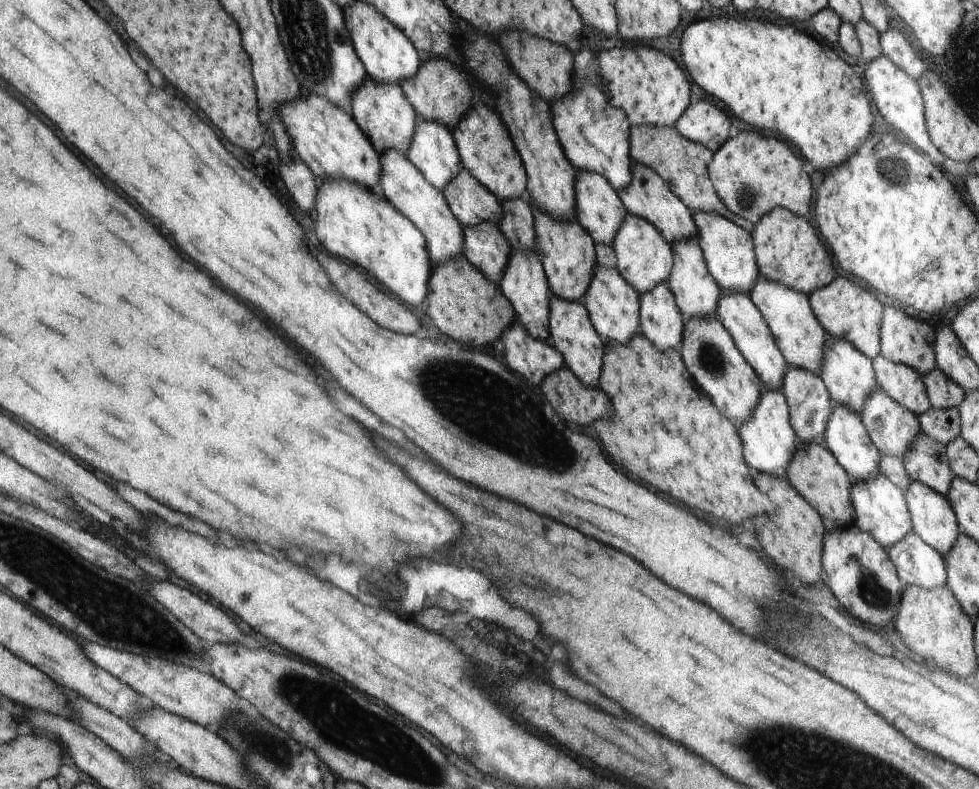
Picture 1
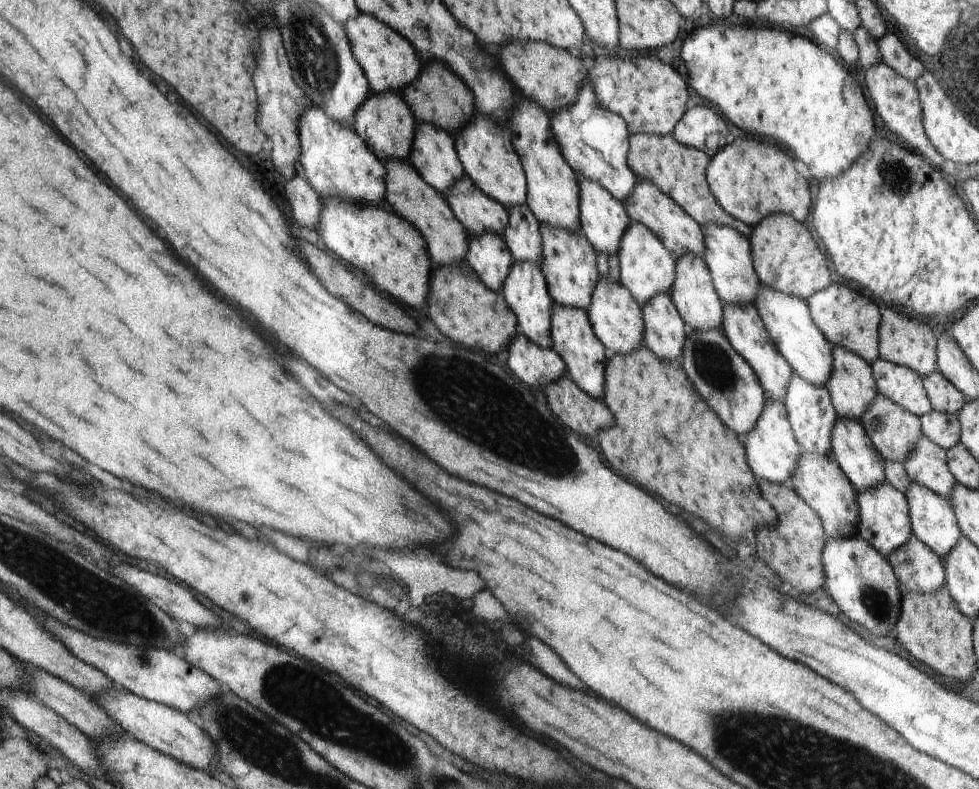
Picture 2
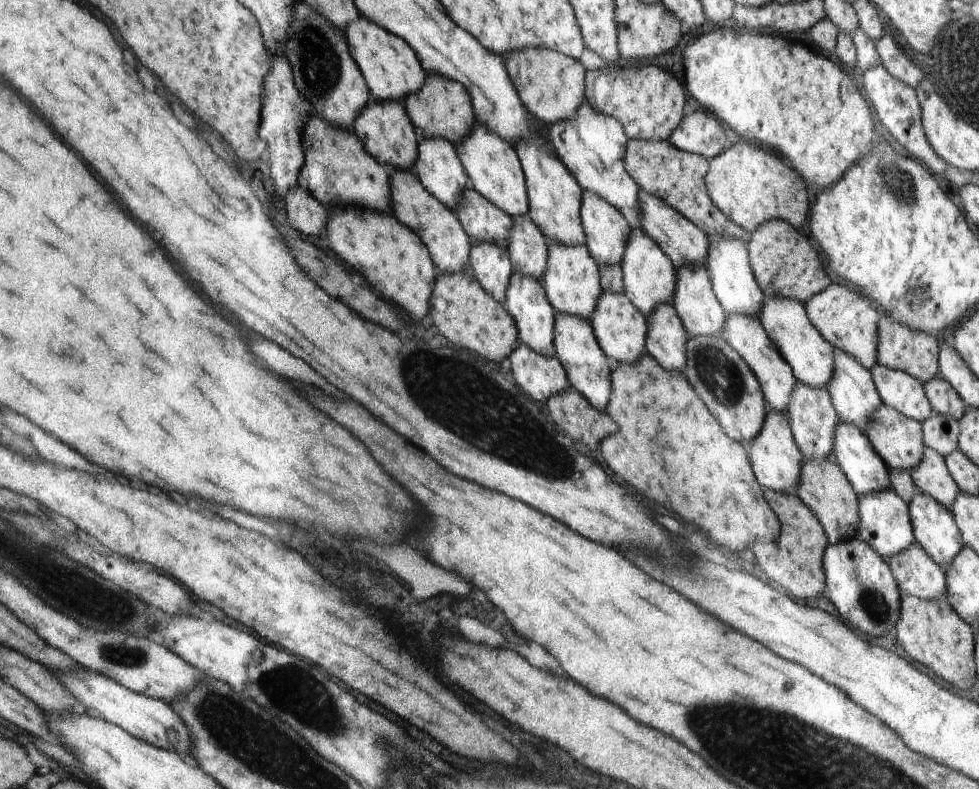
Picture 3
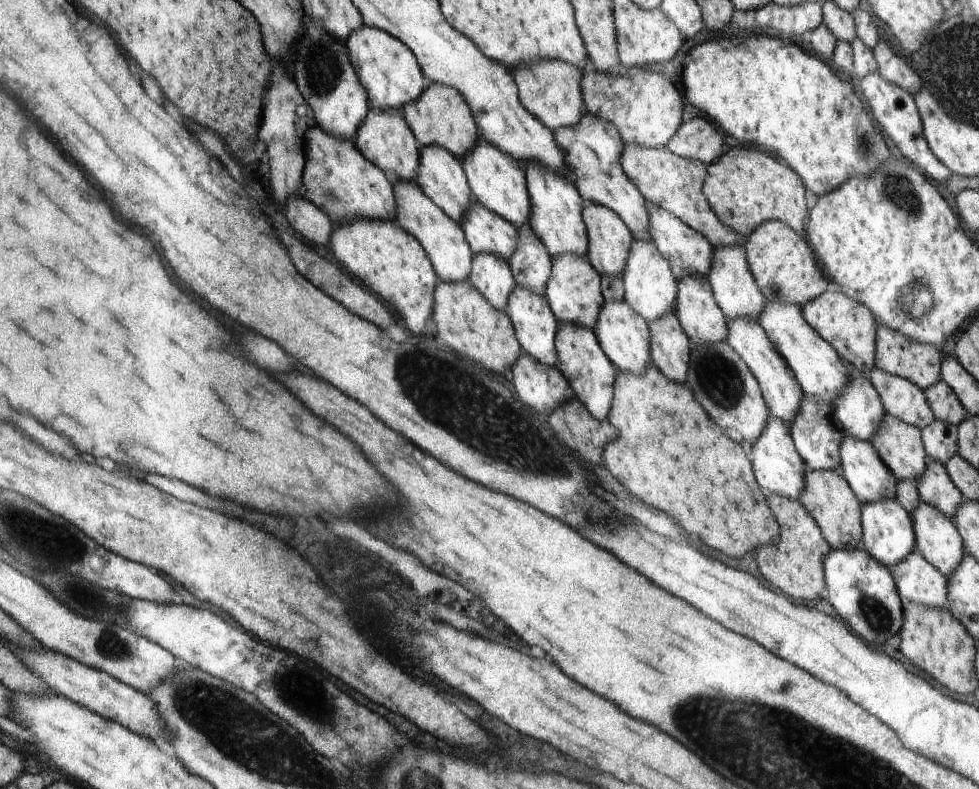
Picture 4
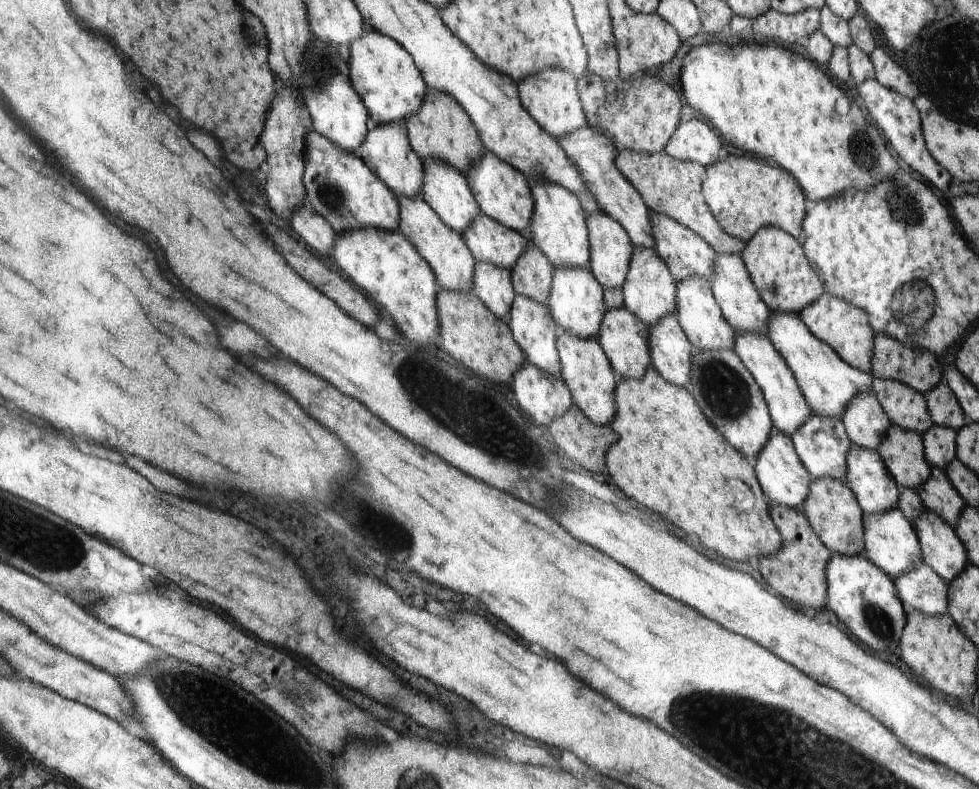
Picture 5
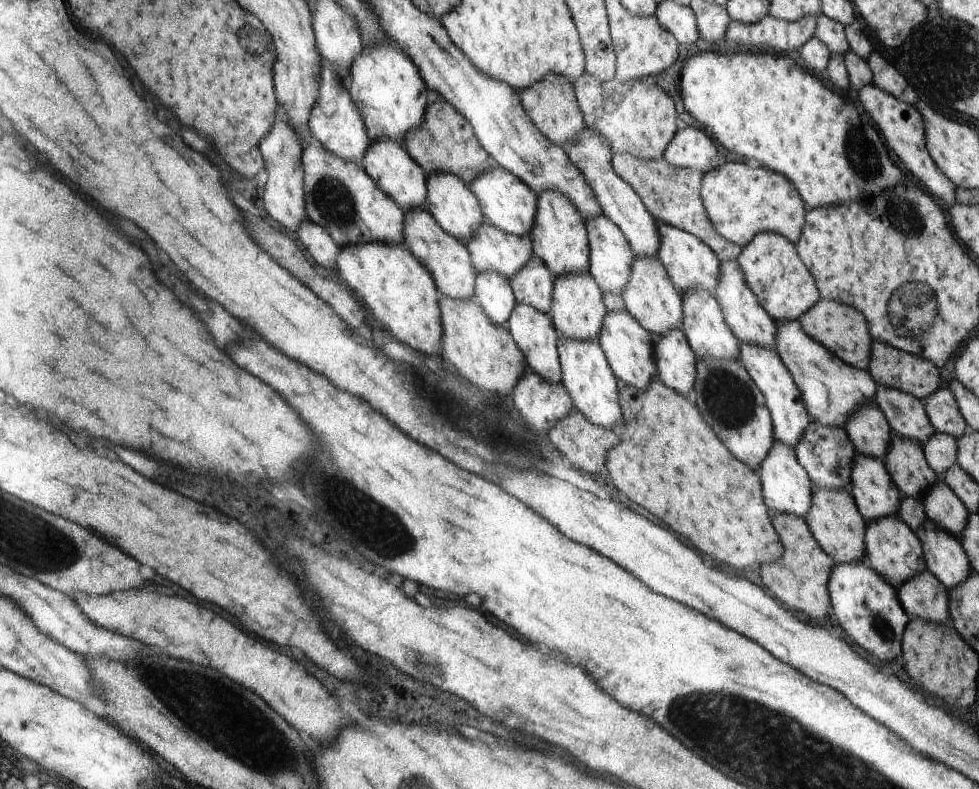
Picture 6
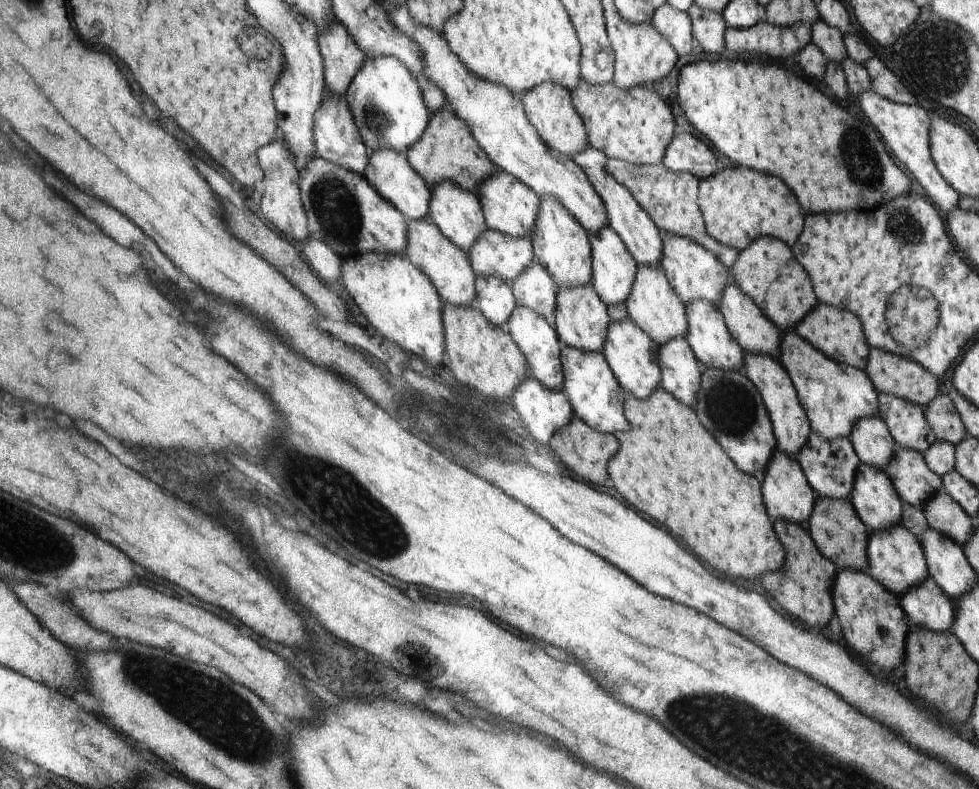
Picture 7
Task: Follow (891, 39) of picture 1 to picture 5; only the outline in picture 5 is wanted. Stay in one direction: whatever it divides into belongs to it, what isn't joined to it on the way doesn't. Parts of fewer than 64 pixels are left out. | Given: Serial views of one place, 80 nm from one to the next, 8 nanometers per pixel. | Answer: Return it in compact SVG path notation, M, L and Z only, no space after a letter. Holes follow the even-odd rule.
M876 46L875 49L869 54L873 67L875 68L875 79L881 85L895 90L906 96L906 98L914 100L918 94L918 86L912 82L910 74L907 70L901 68L898 63L882 49Z

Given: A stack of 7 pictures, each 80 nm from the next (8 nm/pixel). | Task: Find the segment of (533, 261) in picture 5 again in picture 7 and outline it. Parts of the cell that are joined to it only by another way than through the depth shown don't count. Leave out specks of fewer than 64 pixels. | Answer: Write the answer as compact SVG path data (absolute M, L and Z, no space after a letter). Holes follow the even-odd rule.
M536 259L532 268L518 276L510 285L517 295L519 307L533 310L552 324L557 288L553 278L545 268L537 264Z

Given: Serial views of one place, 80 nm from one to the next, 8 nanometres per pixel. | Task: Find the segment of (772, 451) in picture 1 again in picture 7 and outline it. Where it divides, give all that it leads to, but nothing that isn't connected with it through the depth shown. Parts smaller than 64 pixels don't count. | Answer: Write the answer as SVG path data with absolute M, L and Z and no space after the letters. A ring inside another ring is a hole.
M776 450L765 470L763 482L762 494L765 495L766 510L769 510L770 518L806 525L815 508L816 494L802 470L801 463L796 458Z

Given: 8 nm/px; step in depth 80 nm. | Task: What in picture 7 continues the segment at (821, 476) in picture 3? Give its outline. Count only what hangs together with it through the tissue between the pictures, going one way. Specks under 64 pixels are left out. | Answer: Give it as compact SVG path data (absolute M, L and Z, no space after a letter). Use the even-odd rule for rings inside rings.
M819 497L816 509L805 525L826 558L837 563L840 570L852 569L864 571L867 566L867 546L870 532L856 514L850 500Z

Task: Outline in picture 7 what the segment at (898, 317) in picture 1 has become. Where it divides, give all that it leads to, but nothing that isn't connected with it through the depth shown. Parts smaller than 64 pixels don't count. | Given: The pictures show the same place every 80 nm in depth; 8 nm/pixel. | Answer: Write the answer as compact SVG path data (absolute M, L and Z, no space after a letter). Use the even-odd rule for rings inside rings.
M870 348L865 373L878 394L884 393L906 399L922 409L940 393L935 374L924 369L922 365L912 359L882 349Z

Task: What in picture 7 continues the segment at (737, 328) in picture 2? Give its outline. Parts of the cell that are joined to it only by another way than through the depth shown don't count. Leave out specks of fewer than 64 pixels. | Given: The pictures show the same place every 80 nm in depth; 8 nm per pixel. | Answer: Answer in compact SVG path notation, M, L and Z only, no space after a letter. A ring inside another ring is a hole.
M746 353L742 371L756 385L764 399L765 407L772 419L773 429L777 439L777 450L794 458L798 457L801 450L808 444L811 434L811 424L806 411L800 404L797 390L790 380L789 373L778 359L765 355Z

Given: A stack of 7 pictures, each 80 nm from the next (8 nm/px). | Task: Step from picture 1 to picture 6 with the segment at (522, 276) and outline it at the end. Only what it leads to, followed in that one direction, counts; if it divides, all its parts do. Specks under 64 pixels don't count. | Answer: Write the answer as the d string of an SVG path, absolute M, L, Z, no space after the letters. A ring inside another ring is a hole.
M518 303L513 309L512 316L506 322L506 326L517 345L525 353L529 370L539 374L550 383L560 383L564 380L564 376L561 374L560 334L553 325L550 314L539 311L536 307L526 303Z

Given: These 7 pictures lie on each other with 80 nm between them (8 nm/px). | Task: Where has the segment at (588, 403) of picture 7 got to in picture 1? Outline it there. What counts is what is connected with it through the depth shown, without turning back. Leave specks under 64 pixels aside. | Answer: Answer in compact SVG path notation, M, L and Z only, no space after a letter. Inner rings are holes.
M558 295L553 296L554 310L550 311L549 336L554 347L564 355L565 365L586 386L594 388L600 384L600 372L602 368L602 356L604 354L604 344L602 344L601 335L597 333L596 327L589 317L588 308L583 302L569 301L559 298Z

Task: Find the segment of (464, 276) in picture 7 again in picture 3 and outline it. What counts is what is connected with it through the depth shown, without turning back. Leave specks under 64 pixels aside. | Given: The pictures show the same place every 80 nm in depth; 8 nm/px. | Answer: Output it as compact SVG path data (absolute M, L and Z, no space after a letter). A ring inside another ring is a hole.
M392 167L391 173L393 174L391 194L394 199L394 210L391 213L421 237L438 270L443 274L462 272L464 264L468 262L468 254L471 254L470 240L456 211L450 210L445 203L441 203L433 194L430 194L426 187L422 186L421 179L411 169Z

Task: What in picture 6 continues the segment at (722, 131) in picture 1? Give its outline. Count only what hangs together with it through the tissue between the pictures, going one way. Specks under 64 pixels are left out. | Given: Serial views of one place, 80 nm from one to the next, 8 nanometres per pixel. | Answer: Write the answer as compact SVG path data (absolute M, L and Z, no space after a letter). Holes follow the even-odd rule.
M685 126L677 130L674 142L669 143L670 150L665 150L663 157L670 164L706 173L718 168L718 148L702 130Z

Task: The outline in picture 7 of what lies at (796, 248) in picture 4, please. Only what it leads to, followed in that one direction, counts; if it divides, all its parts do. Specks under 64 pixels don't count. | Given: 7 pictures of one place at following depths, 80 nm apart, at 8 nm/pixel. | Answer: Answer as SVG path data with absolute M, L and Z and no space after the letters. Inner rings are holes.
M758 237L740 252L736 264L730 270L734 282L753 298L782 333L795 330L796 326L820 304L808 271L797 261L792 247L782 239Z

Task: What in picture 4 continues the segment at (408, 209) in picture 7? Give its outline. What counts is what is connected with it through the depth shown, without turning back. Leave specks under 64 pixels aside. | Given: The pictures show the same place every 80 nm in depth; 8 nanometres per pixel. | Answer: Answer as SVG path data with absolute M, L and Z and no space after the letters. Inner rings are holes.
M372 107L372 112L365 119L365 123L357 131L354 142L369 162L374 163L382 170L386 170L396 180L414 182L417 174L418 160L421 160L421 154L418 154L416 140L412 136L412 130L400 109L378 109Z

